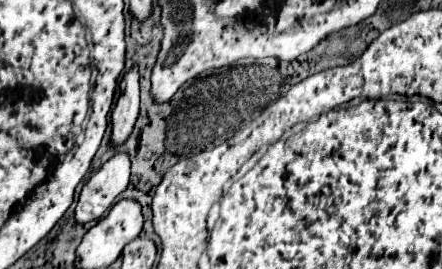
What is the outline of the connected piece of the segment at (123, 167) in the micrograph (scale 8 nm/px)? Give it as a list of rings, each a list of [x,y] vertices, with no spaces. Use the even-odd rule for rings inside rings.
[[[115,153],[107,163],[103,163],[103,167],[83,185],[75,219],[79,223],[99,219],[127,187],[129,173],[131,161],[127,153]]]

